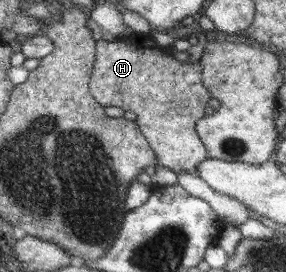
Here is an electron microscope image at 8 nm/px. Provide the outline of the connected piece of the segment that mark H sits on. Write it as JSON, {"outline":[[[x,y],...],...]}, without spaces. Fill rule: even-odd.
{"outline":[[[131,33],[116,38],[114,42],[100,39],[95,46],[95,59],[90,74],[90,94],[104,108],[114,106],[121,111],[135,115],[135,124],[142,131],[156,154],[156,165],[171,170],[186,179],[197,174],[197,166],[208,156],[198,133],[194,130],[198,121],[204,118],[214,105],[212,96],[202,82],[202,66],[197,63],[182,63],[167,54],[167,49],[153,42],[149,34]]]}

